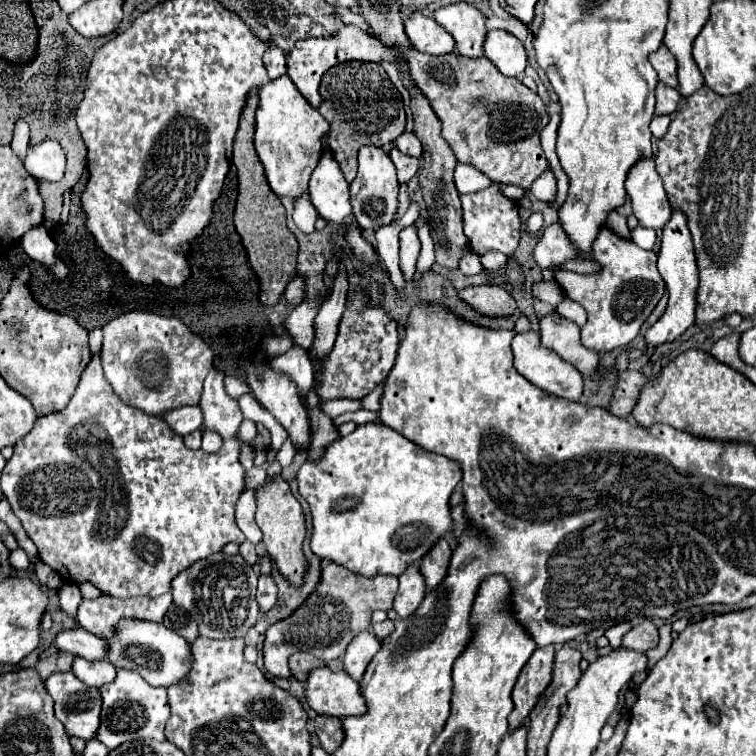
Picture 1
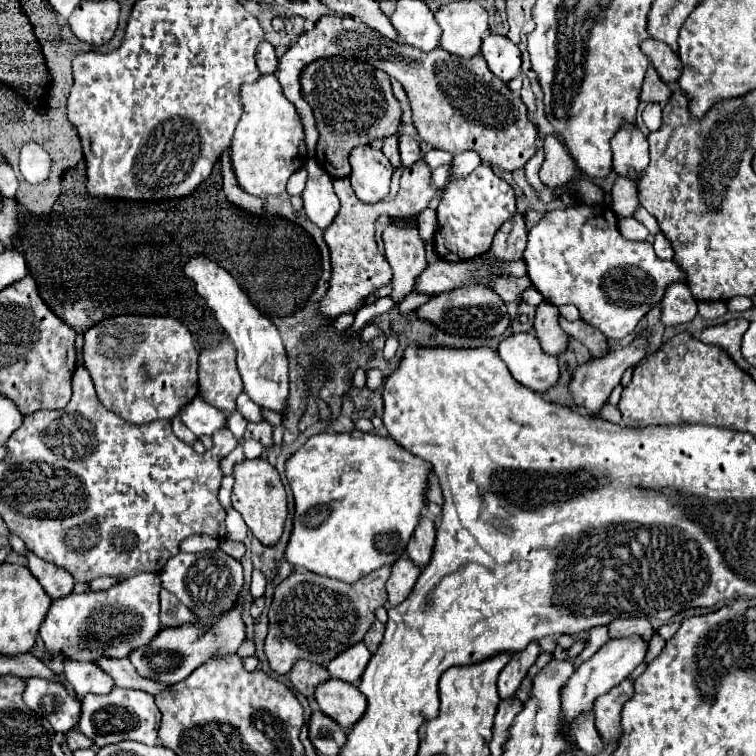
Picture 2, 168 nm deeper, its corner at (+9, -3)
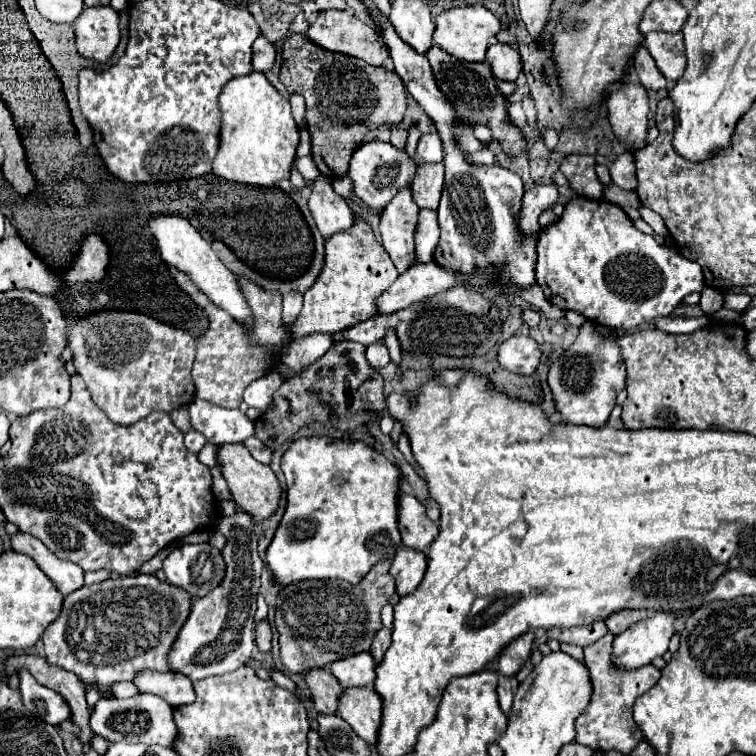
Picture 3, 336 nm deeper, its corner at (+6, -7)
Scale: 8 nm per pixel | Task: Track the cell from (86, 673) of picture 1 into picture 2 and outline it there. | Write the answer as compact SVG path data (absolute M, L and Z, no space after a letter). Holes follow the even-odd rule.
M64 660L64 676L82 698L86 694L108 694L114 688L114 680L96 664L72 664L72 660Z

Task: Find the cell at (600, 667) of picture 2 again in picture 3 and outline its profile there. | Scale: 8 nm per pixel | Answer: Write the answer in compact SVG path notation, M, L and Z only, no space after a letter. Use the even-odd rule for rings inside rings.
M657 612L653 618L627 628L613 640L611 664L619 670L635 670L663 656L669 638L675 632L675 618L669 612Z

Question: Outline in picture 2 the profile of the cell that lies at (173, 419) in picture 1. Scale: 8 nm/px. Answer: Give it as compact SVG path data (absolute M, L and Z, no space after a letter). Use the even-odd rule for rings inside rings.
M194 398L190 404L186 404L182 410L180 410L180 416L184 418L184 424L196 434L196 436L212 436L216 430L222 430L226 428L226 420L228 416L210 406L208 402L204 402L202 398Z

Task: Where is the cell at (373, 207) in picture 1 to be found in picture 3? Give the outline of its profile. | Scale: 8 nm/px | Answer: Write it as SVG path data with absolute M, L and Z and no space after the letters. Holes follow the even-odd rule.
M365 142L361 144L351 158L347 176L353 180L355 196L359 196L369 208L385 208L389 200L403 188L409 186L415 174L415 162L407 158L403 150L393 148L383 142Z

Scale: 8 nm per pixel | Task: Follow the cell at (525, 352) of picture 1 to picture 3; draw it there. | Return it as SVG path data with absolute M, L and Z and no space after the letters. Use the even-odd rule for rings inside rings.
M517 334L499 346L497 360L509 372L515 372L519 376L531 376L539 368L541 350L531 336Z

